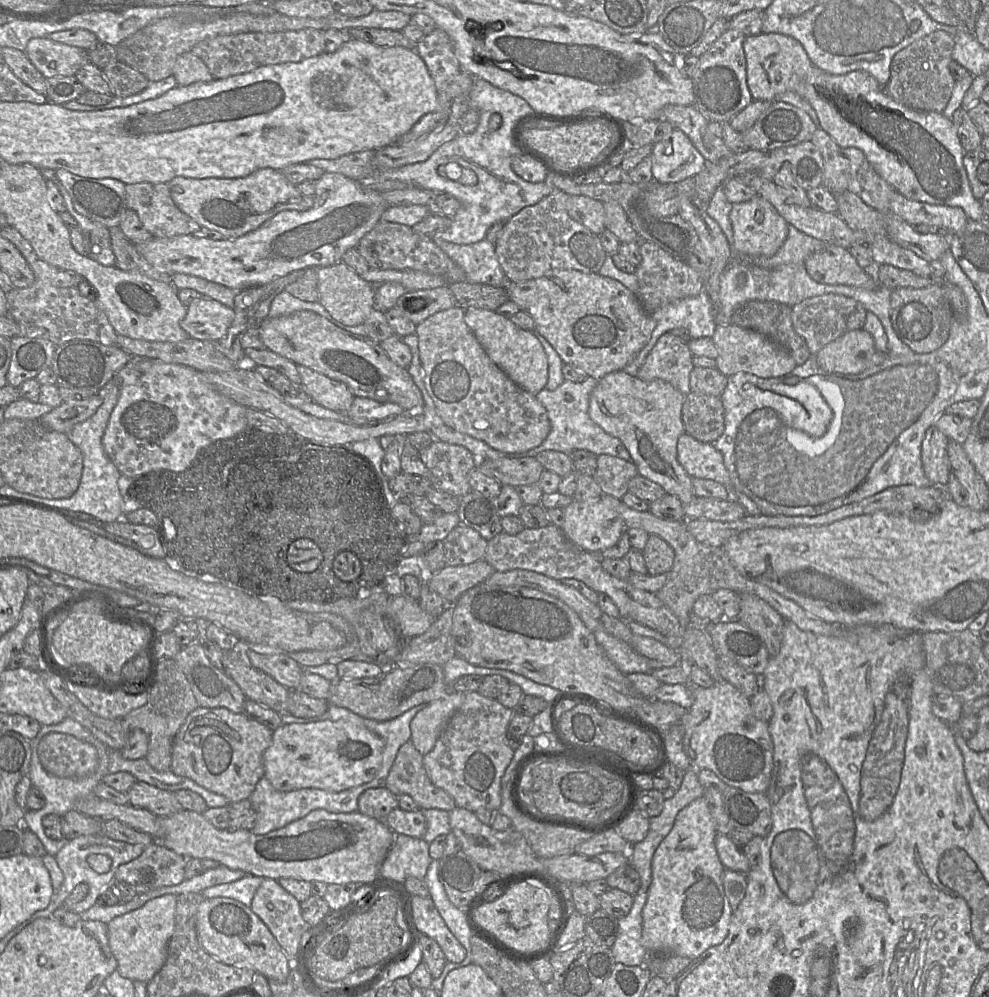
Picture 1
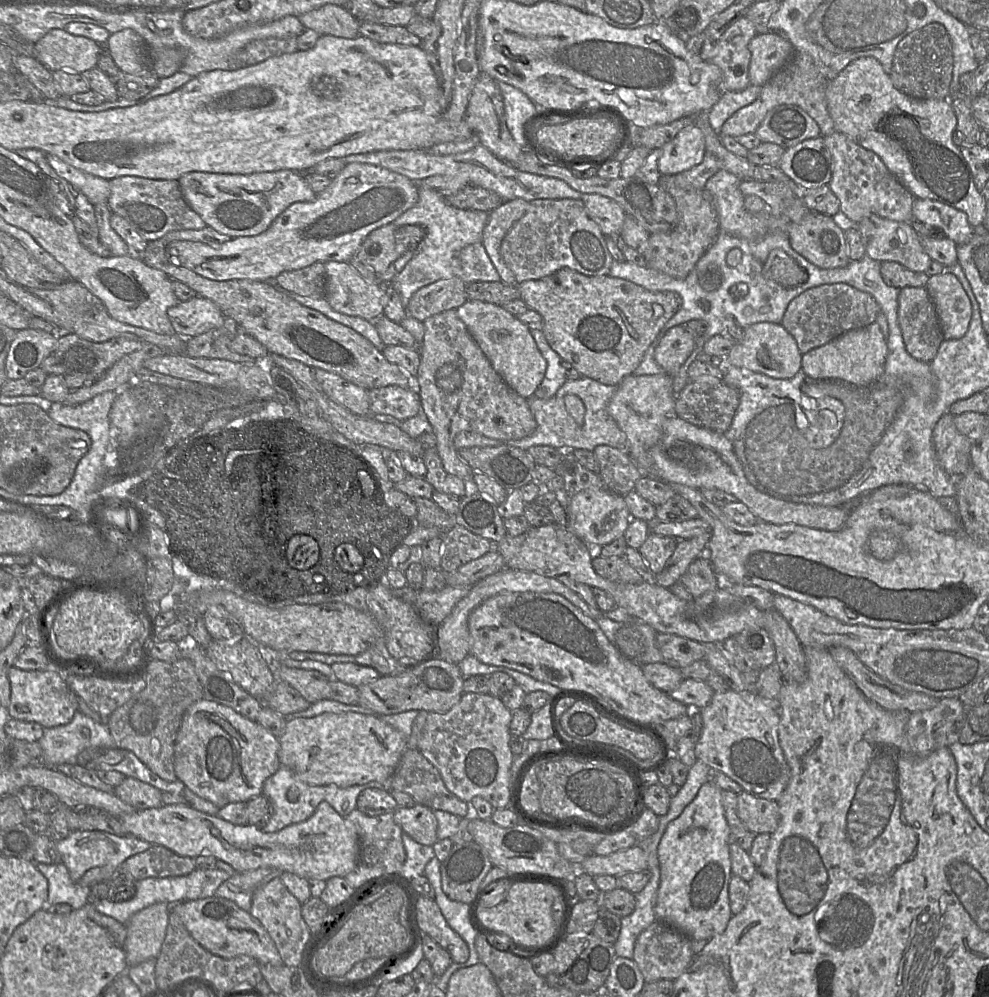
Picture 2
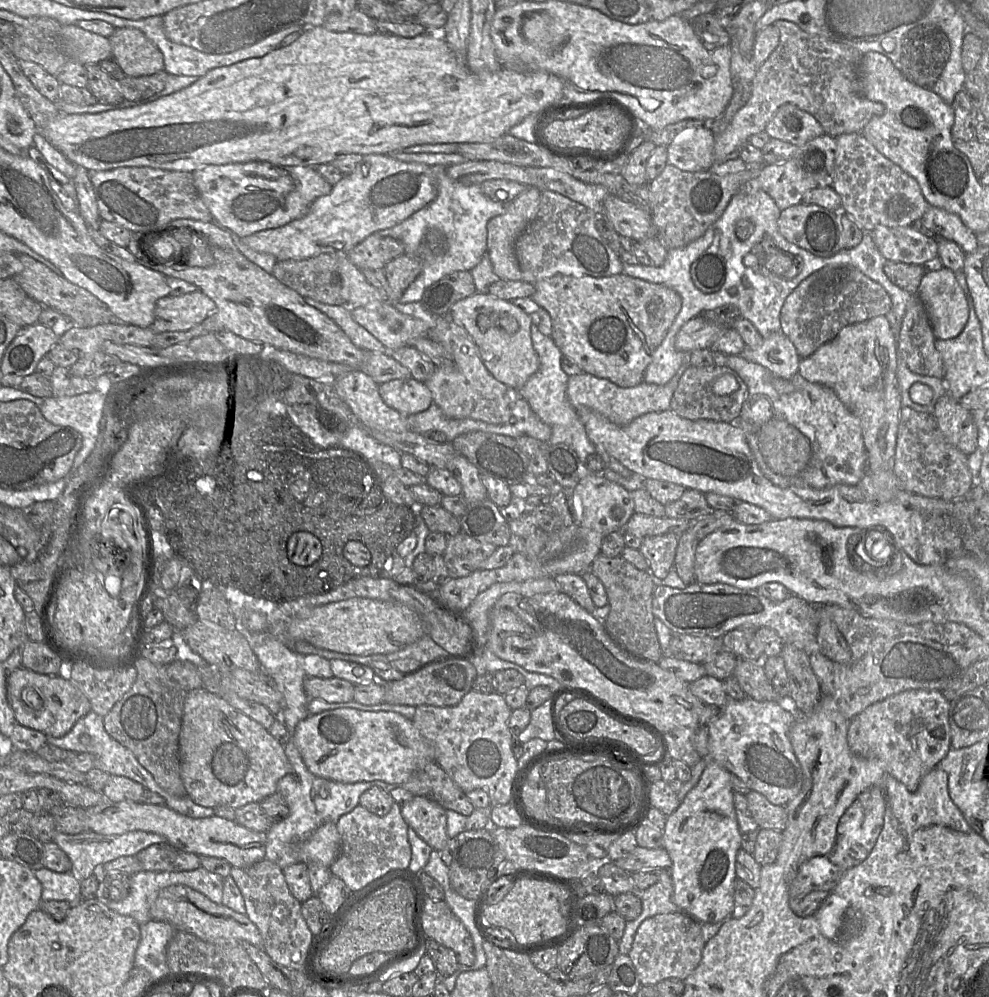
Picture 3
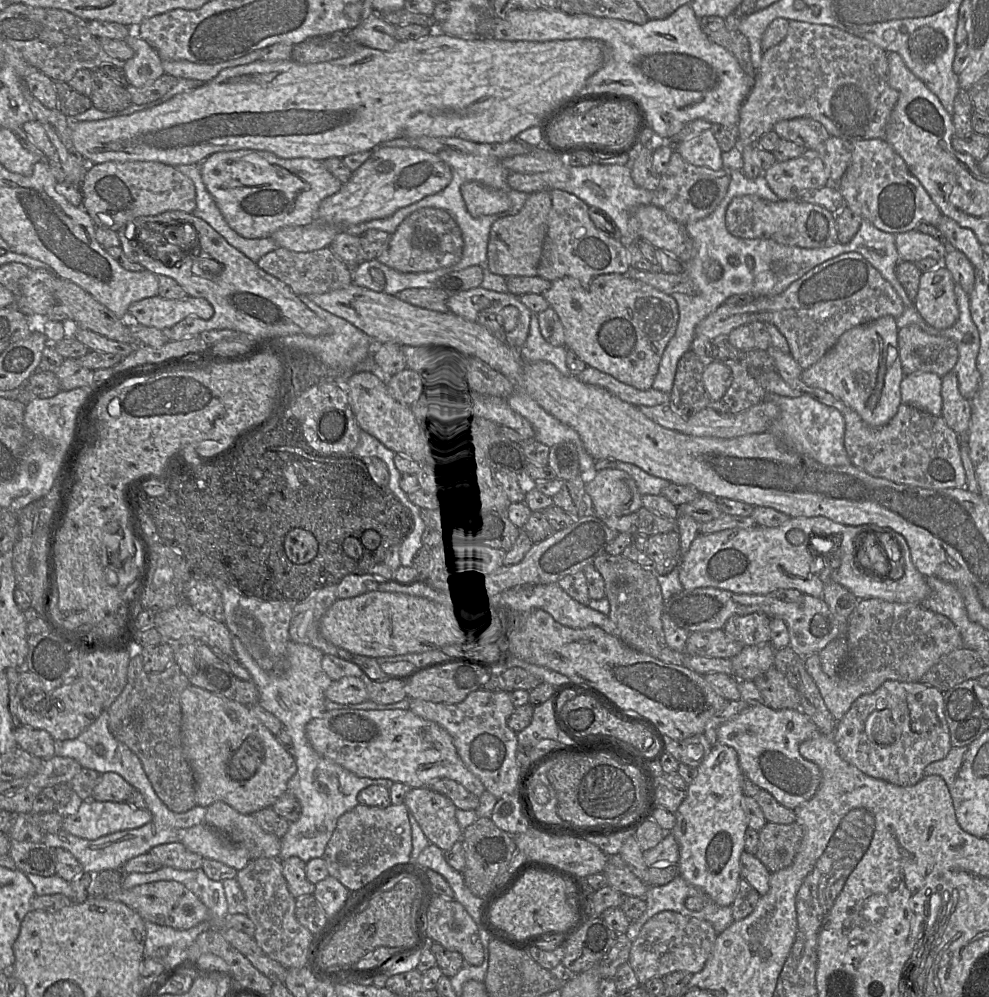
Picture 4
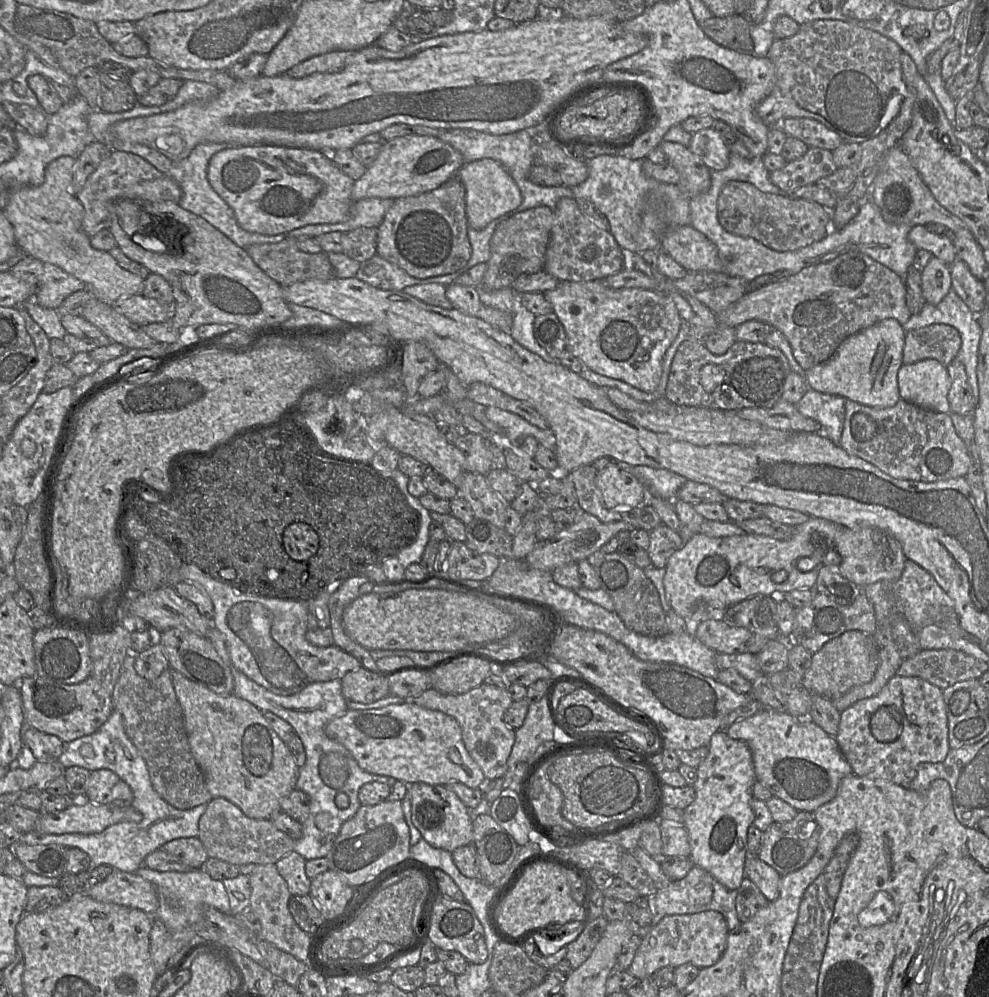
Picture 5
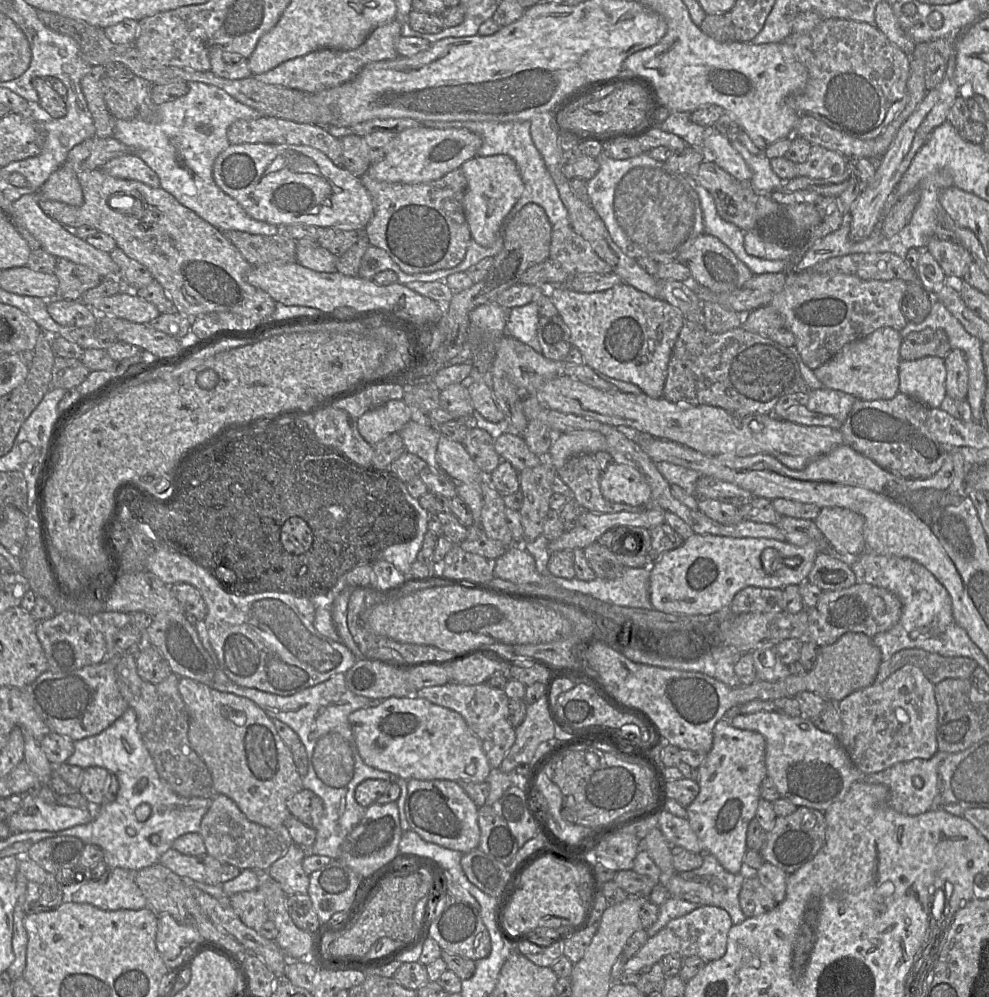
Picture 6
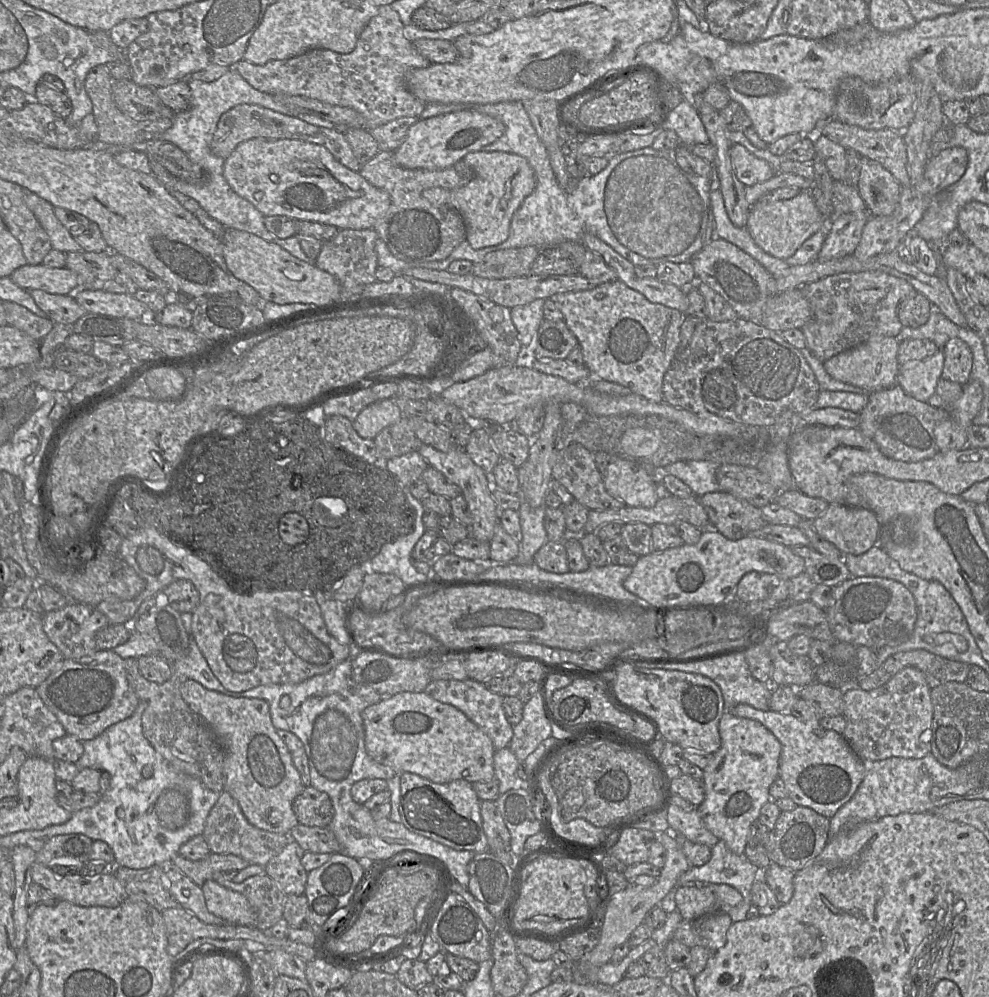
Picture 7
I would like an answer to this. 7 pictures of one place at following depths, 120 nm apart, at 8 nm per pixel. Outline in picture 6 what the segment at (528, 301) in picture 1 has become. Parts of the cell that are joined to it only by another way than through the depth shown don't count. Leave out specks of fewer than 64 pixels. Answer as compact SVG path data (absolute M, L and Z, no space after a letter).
M625 283L605 291L581 293L564 285L551 287L548 294L571 334L571 343L582 354L586 365L611 378L637 385L651 398L663 397L668 365L685 315L661 298L654 298Z

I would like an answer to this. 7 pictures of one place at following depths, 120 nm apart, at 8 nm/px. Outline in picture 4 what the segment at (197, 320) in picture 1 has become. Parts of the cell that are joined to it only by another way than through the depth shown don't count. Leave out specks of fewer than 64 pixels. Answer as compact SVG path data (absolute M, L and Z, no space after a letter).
M153 296L133 302L128 308L128 320L163 331L172 328L189 316L208 320L214 309L204 298L187 296L184 299L165 299Z

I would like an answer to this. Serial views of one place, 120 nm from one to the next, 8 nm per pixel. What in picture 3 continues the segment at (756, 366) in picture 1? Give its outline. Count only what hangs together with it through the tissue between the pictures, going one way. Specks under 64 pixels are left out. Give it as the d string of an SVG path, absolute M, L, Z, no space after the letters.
M782 331L771 334L758 347L745 345L740 355L784 379L791 379L798 373L801 359L794 344Z

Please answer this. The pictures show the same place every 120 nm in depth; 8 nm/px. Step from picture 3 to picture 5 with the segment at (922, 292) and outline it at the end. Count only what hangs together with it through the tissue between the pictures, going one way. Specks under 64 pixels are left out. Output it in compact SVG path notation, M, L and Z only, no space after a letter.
M936 256L921 271L921 278L923 296L928 304L939 304L952 289L950 268Z

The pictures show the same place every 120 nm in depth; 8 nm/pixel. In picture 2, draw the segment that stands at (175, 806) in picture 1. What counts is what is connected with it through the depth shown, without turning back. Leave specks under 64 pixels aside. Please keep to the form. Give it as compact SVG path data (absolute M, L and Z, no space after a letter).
M126 777L115 787L114 794L136 810L158 808L163 805L161 790L133 777Z

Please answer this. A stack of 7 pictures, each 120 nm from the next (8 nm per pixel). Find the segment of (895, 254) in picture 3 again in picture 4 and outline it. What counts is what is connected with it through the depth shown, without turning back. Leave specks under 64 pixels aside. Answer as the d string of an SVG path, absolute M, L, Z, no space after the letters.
M917 229L896 234L895 245L900 260L913 263L927 257L942 259L951 248L942 238L934 238Z

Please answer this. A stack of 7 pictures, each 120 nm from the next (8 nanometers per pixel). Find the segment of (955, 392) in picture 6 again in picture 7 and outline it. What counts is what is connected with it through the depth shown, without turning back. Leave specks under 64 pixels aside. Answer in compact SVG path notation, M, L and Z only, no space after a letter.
M951 338L943 350L944 365L941 377L963 386L970 381L973 365L970 347L960 338Z

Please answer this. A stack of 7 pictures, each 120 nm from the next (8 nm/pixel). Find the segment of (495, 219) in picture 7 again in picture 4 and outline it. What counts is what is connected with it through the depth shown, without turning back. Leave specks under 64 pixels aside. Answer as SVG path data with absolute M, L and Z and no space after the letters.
M466 182L460 191L466 208L473 217L497 214L508 210L511 206L505 192L478 182Z

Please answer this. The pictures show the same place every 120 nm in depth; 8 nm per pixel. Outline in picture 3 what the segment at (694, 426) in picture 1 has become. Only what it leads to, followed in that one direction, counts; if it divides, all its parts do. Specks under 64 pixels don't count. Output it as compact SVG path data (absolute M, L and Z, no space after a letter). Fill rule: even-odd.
M688 365L671 399L670 409L677 415L690 420L708 419L717 422L735 423L748 395L743 379L727 366L696 367ZM723 374L733 375L738 389L729 395L719 396L713 392L714 381Z

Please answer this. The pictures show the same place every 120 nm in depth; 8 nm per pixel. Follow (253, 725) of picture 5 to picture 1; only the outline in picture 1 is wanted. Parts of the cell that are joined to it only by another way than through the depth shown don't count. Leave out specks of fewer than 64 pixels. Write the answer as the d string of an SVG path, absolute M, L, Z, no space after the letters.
M198 707L188 715L174 738L170 770L224 796L229 803L249 799L265 775L263 755L272 744L272 733L245 713Z

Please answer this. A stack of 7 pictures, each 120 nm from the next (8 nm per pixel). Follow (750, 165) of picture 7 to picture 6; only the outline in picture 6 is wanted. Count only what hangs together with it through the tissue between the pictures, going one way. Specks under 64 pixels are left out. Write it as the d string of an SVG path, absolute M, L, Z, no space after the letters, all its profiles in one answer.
M711 129L708 131L702 150L707 159L714 161L720 168L740 182L749 182L752 172L742 156L732 147L730 141Z

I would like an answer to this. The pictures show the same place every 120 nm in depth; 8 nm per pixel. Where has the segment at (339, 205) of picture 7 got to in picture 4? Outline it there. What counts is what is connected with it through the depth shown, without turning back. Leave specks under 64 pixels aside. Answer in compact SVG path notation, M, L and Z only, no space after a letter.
M251 149L214 153L200 164L200 171L207 190L226 222L235 232L247 239L268 238L284 227L314 223L318 217L320 203L343 186L326 169L323 161L311 158L283 159L270 152Z

